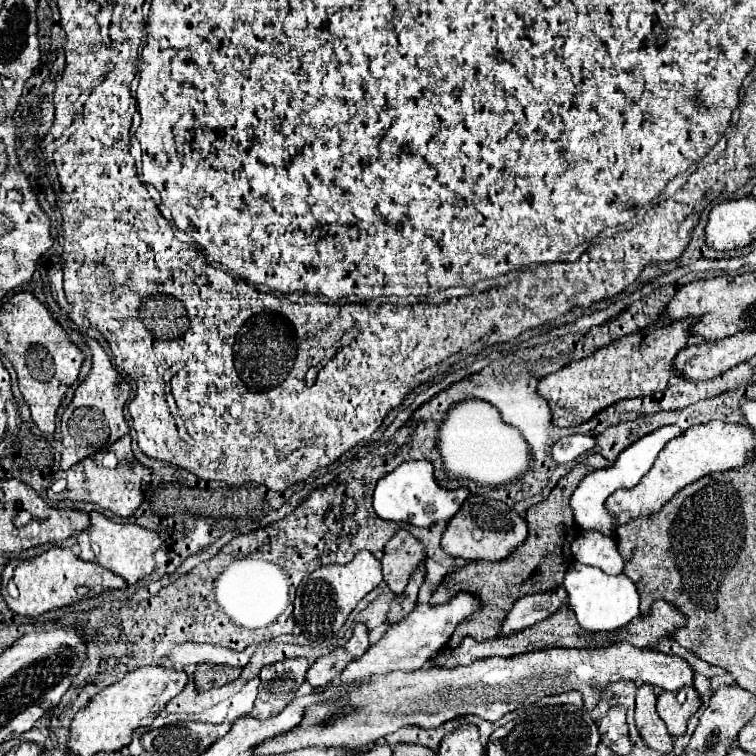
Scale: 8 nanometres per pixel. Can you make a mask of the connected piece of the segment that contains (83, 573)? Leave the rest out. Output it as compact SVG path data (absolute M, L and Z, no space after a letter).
M58 546L46 550L40 556L34 556L30 560L16 560L16 558L10 560L2 570L2 580L6 582L8 578L14 580L20 596L18 598L4 596L4 600L6 600L8 608L20 616L40 616L52 608L68 606L68 604L74 604L76 600L96 596L102 590L128 586L124 582L124 578L120 578L118 574L112 574L108 568L102 568L100 564L84 562L70 548L58 548Z

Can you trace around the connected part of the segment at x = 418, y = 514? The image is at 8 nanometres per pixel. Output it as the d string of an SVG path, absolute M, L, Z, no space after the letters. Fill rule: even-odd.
M414 460L400 464L394 472L378 480L374 490L374 510L380 518L392 522L404 522L414 526L430 526L436 520L448 520L456 510L460 510L468 488L444 490L434 480L434 464L430 460Z

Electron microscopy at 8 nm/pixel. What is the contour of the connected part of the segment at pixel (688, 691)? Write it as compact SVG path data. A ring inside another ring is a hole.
M684 686L684 690L678 692L662 692L658 696L656 708L658 708L658 716L668 726L668 734L672 738L678 738L684 736L686 724L690 716L700 708L700 704L702 704L700 694L694 688Z

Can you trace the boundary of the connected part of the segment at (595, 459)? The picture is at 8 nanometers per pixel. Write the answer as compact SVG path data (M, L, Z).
M596 452L588 454L580 464L576 464L574 470L570 470L564 478L558 480L558 484L552 488L552 492L546 500L530 506L526 510L528 538L508 558L504 558L500 562L488 562L488 560L466 562L464 568L454 570L444 576L444 580L440 582L440 586L436 588L436 592L430 598L432 604L448 602L448 598L452 598L452 594L456 594L460 590L470 590L474 594L480 594L480 598L484 598L484 610L480 610L480 614L472 614L472 618L468 618L470 624L464 622L464 626L460 626L460 630L456 630L456 634L452 634L452 642L448 642L448 646L458 646L464 636L472 636L478 642L484 638L494 638L500 632L500 626L504 624L504 618L508 616L508 612L516 600L520 600L522 596L528 596L528 594L554 590L556 586L562 584L562 578L564 578L568 566L572 566L570 544L578 536L578 530L574 528L574 522L572 522L572 510L570 510L568 500L572 496L572 490L578 486L578 482L588 472L592 472L596 468L608 468L608 464L610 462L604 456L600 456Z

